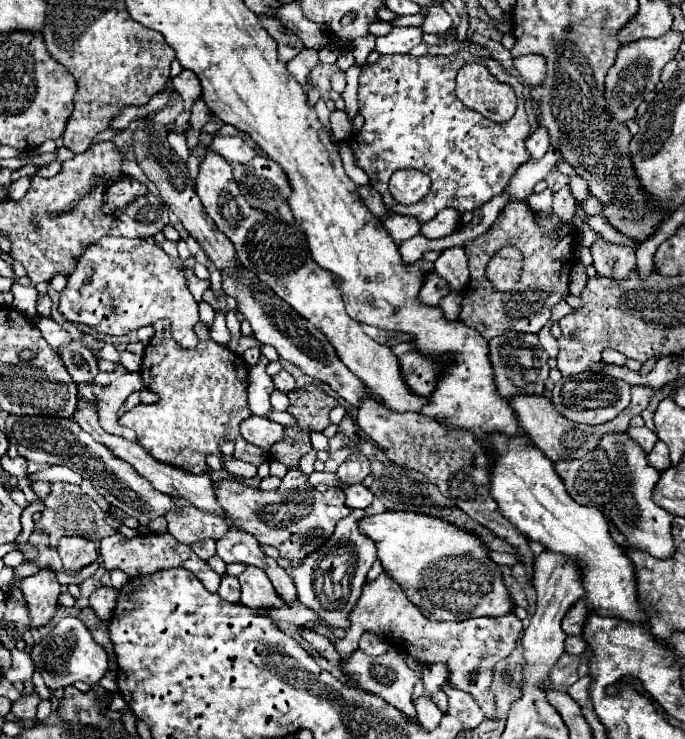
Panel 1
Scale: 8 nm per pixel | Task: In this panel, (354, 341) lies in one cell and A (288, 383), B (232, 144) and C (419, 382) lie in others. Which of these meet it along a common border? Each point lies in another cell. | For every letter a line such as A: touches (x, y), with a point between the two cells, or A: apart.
A: apart
B: touches (219, 154)
C: touches (405, 382)

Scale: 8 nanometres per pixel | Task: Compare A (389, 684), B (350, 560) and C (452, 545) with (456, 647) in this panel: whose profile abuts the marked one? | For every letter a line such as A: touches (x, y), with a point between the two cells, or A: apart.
A: touches (400, 650)
B: touches (355, 606)
C: touches (429, 618)

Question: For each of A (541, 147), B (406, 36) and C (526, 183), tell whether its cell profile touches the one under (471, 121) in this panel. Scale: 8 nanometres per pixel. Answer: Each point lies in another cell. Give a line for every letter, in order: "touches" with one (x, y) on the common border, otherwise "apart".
A: touches (527, 148)
B: touches (394, 54)
C: touches (516, 170)

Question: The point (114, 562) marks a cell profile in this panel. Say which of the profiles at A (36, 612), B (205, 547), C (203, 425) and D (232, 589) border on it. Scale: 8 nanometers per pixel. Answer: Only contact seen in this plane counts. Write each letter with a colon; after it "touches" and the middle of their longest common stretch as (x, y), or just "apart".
A: apart
B: touches (196, 554)
C: apart
D: touches (219, 583)

